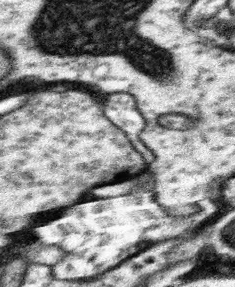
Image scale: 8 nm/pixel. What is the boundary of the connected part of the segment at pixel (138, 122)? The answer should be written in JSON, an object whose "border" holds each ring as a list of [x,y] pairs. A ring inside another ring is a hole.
{"border":[[[114,93],[105,97],[105,114],[114,125],[126,133],[132,147],[136,149],[147,165],[154,161],[155,155],[140,141],[140,132],[146,127],[144,116],[137,108],[135,97],[127,93]]]}

